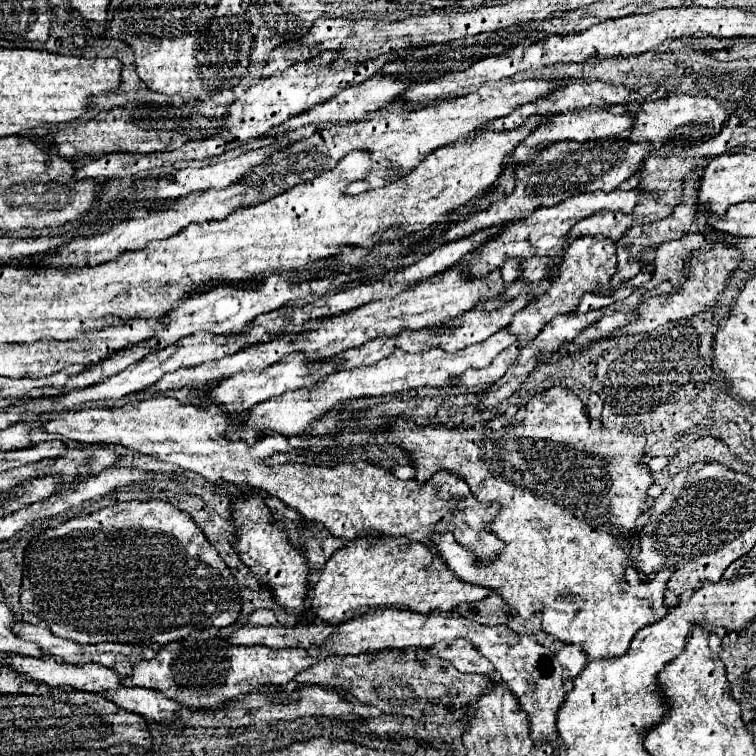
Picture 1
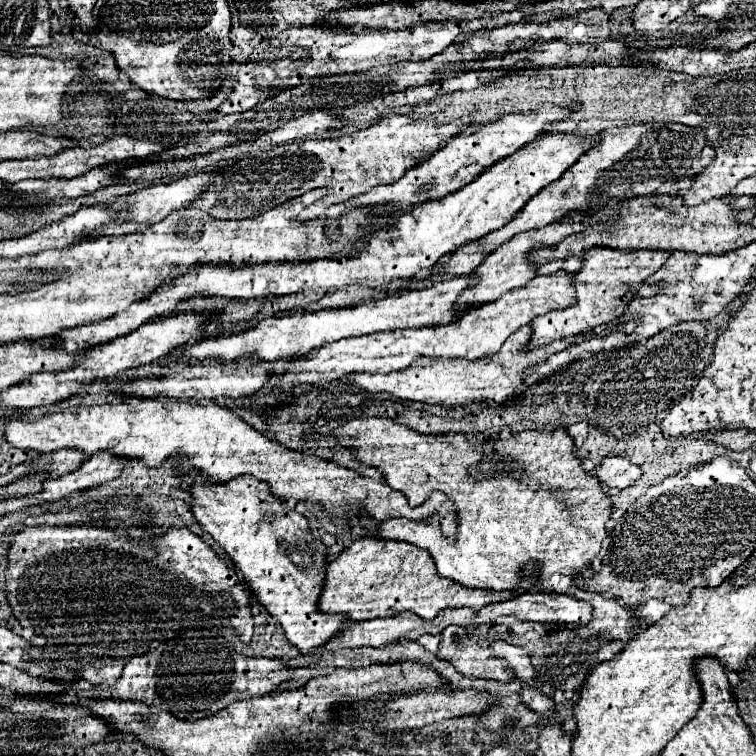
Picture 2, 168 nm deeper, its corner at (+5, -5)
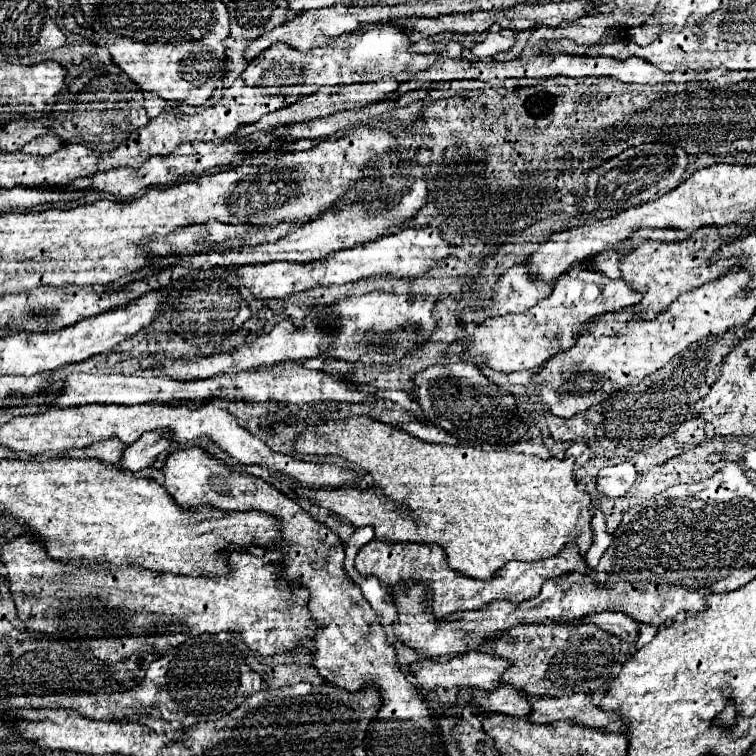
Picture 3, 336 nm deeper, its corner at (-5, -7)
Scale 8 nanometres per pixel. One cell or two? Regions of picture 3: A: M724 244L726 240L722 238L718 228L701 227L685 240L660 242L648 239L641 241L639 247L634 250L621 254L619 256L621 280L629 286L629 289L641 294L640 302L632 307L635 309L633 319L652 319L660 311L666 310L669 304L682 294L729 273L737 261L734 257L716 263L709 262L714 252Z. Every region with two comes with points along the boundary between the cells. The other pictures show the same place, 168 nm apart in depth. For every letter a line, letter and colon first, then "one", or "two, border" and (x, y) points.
A: one

